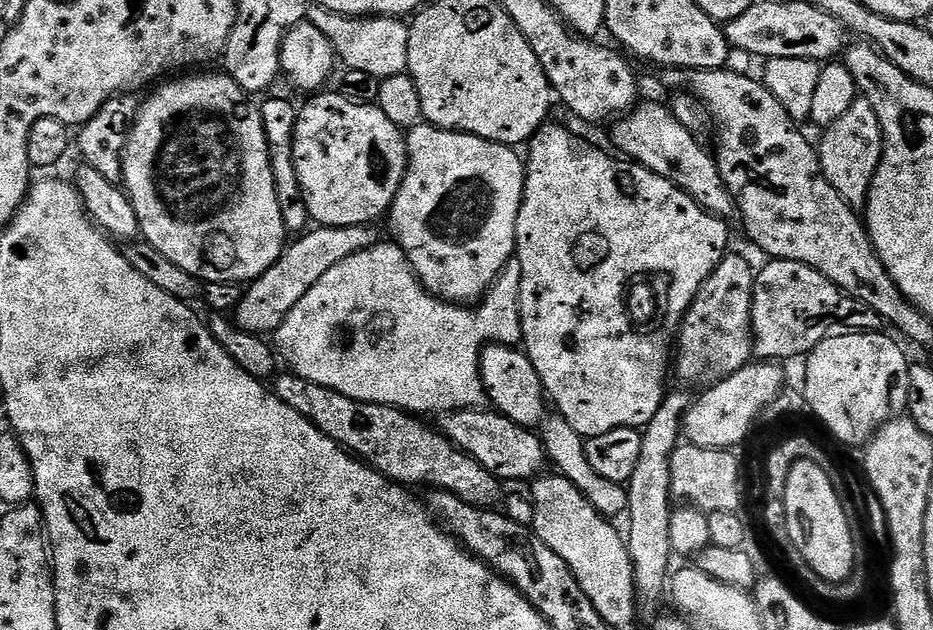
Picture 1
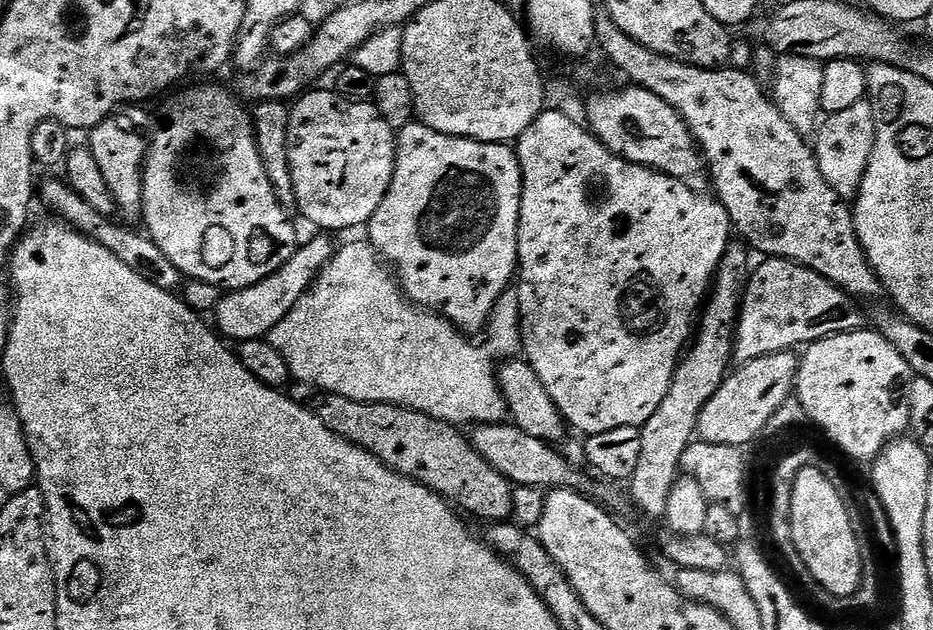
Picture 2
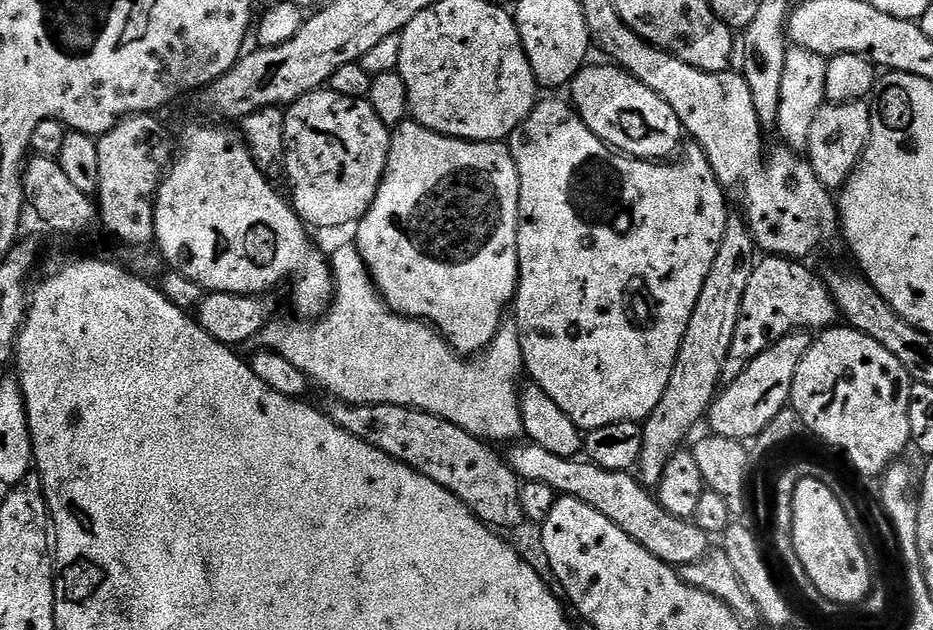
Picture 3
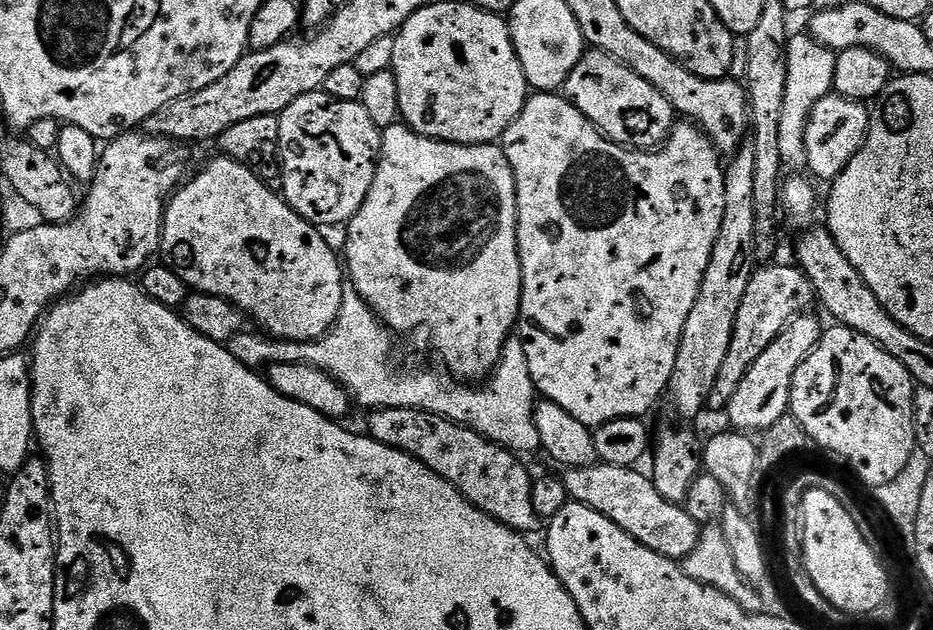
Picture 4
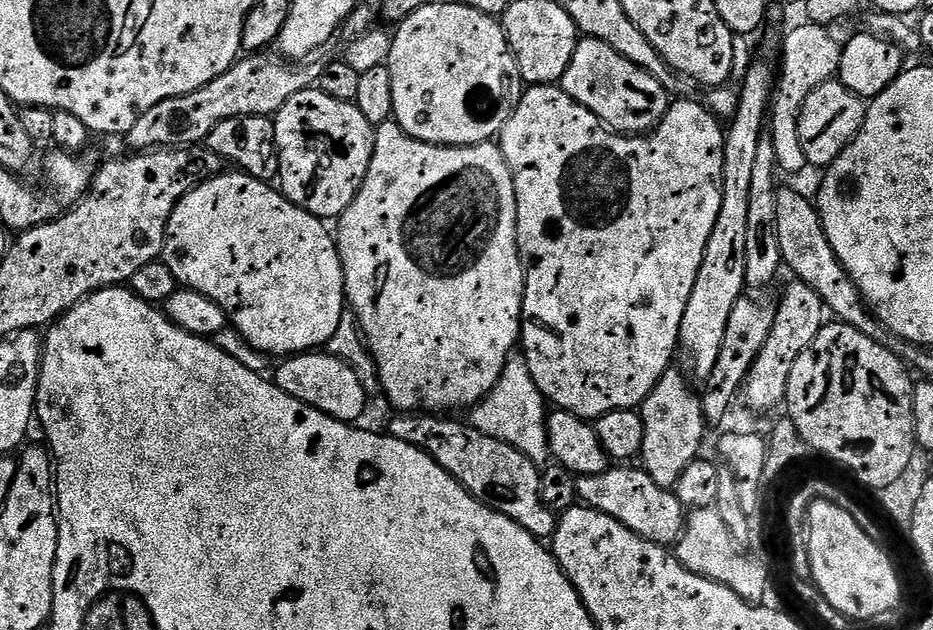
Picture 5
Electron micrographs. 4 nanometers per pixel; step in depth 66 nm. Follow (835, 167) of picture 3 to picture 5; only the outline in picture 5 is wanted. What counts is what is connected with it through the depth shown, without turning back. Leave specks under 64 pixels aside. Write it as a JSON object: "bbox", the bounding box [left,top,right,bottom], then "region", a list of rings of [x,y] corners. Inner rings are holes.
{"bbox":[798,78,865,169],"region":[[[836,78],[827,80],[810,94],[810,98],[806,98],[798,118],[798,138],[802,142],[802,154],[806,154],[813,169],[828,168],[834,162],[834,158],[838,158],[838,154],[846,150],[846,146],[860,132],[865,111],[864,99],[846,90],[846,86]]]}

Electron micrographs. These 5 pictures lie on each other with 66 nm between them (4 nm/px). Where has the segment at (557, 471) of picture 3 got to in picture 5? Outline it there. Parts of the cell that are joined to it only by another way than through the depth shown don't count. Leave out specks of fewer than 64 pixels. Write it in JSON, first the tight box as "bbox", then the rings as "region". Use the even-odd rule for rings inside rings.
{"bbox":[576,466,686,546],"region":[[[610,466],[602,474],[579,477],[576,494],[581,505],[614,518],[614,522],[622,522],[626,530],[646,538],[646,542],[672,546],[684,532],[686,509],[682,502],[678,502],[673,489],[658,486],[643,467]]]}

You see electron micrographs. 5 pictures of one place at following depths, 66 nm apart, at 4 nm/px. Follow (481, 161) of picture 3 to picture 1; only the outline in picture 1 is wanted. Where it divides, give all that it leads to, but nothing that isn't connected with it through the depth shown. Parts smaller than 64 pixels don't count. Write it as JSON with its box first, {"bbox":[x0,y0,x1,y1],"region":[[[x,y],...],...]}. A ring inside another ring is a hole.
{"bbox":[390,122,525,305],"region":[[[421,122],[407,129],[408,169],[390,209],[395,243],[400,245],[424,289],[449,304],[475,305],[504,271],[516,250],[516,219],[524,201],[525,161],[515,147],[465,132],[446,132]]]}

